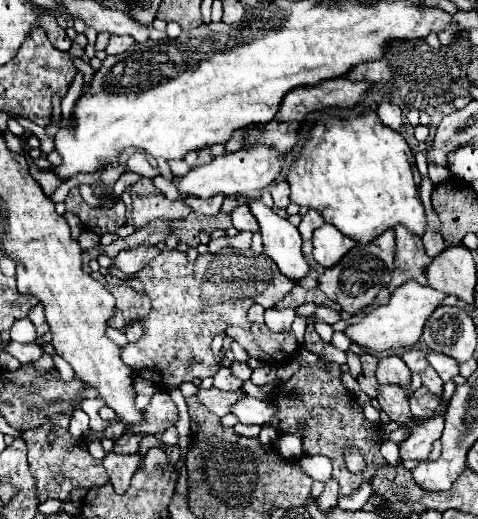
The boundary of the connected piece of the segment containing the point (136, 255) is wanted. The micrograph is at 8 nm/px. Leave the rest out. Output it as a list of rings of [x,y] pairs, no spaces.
[[[136,247],[136,249],[130,249],[130,251],[122,251],[116,259],[114,259],[114,265],[118,269],[122,269],[124,273],[138,273],[140,269],[144,269],[146,265],[150,265],[150,261],[154,257],[160,255],[160,249],[158,247]]]

